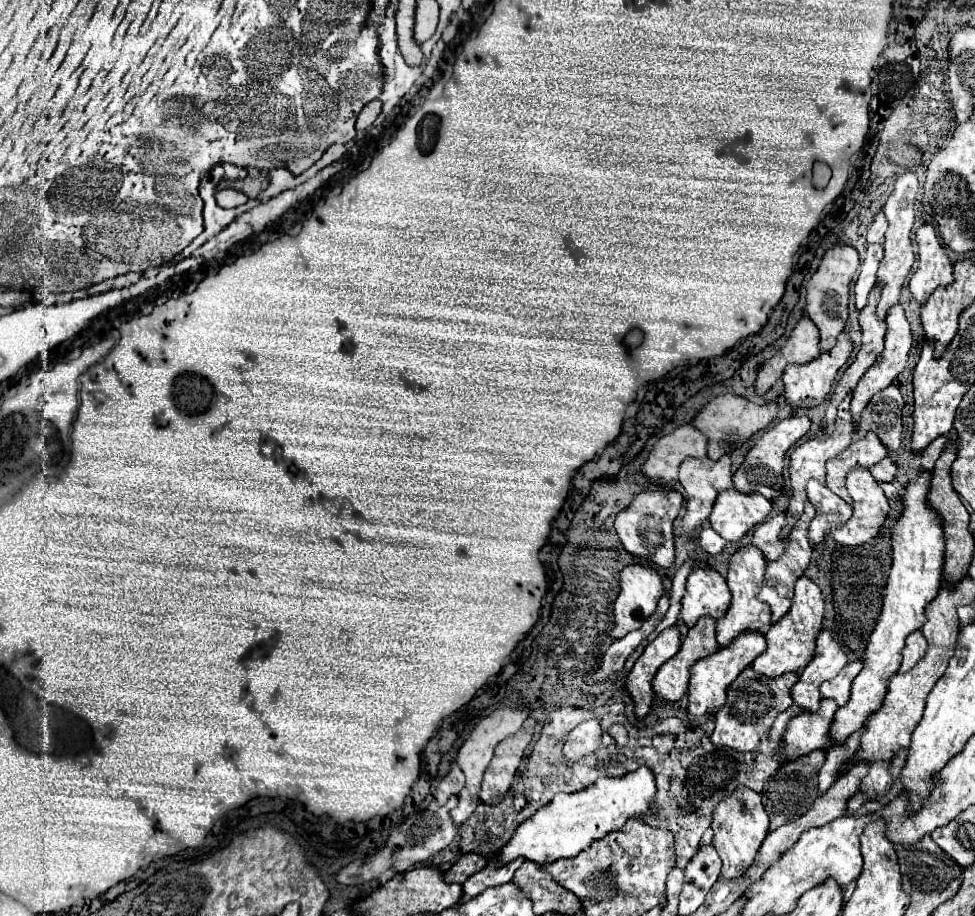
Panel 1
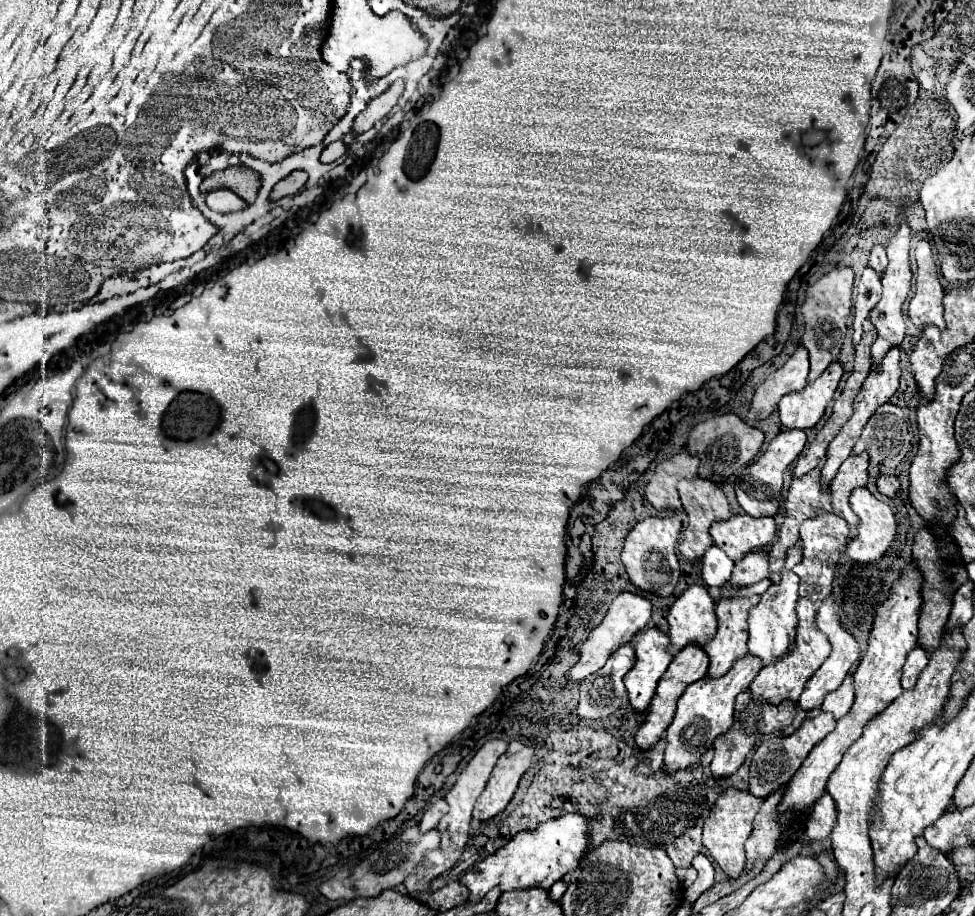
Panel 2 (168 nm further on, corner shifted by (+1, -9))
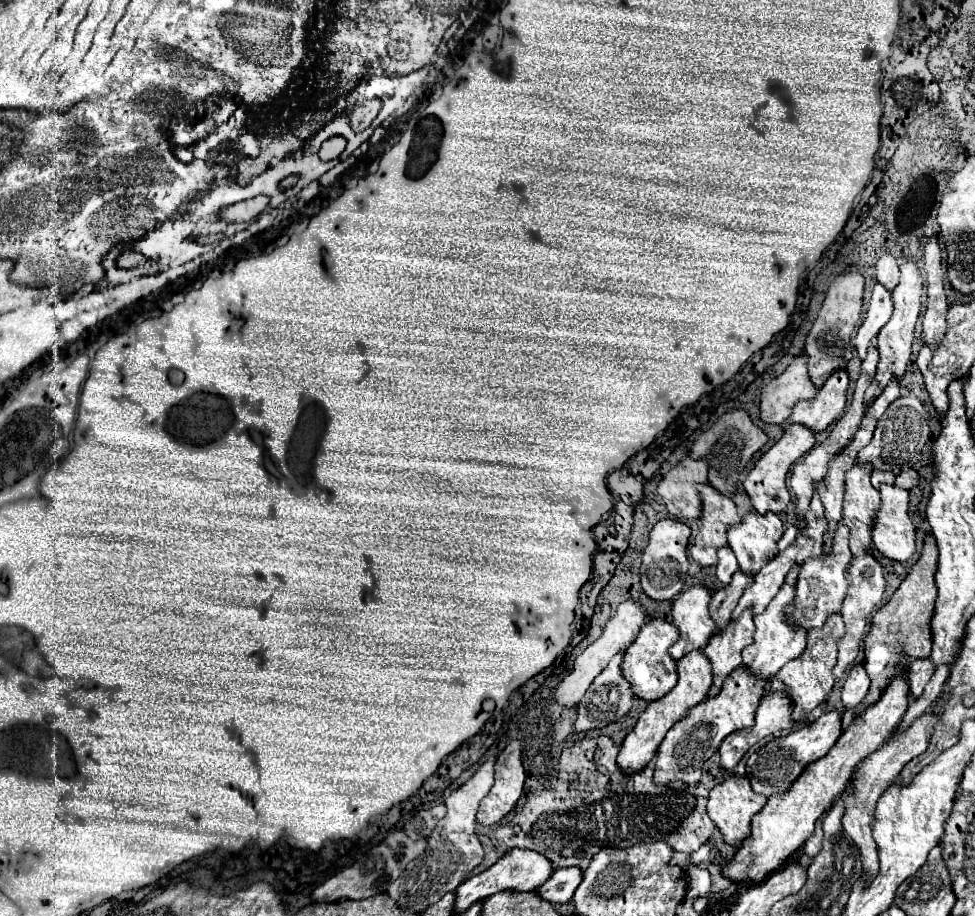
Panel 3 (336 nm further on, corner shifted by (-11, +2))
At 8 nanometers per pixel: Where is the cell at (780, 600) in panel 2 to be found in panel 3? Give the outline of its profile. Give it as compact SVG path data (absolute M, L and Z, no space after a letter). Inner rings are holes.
M794 567L788 577L786 577L786 583L782 585L782 589L778 591L778 595L774 597L774 601L766 607L766 611L762 615L756 615L754 617L754 625L756 625L756 631L754 631L754 643L750 647L744 647L742 649L742 665L748 667L756 677L764 679L764 693L770 691L770 681L774 679L774 675L792 659L800 657L806 649L806 631L804 629L796 629L792 627L788 621L786 621L786 615L784 615L784 607L788 603L792 603L794 599L794 583L796 583L796 575L798 575L798 569Z

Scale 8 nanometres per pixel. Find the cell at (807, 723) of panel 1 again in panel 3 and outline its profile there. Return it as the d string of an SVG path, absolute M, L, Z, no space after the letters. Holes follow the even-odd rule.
M830 711L824 713L822 717L818 717L814 723L792 731L786 737L780 739L772 739L770 743L766 743L764 747L760 747L758 751L754 751L748 757L746 763L746 777L752 785L752 789L764 797L772 797L776 793L784 793L792 787L792 783L800 777L800 773L814 761L818 761L820 757L824 757L832 745L838 741L842 729L840 729L840 713L838 711Z

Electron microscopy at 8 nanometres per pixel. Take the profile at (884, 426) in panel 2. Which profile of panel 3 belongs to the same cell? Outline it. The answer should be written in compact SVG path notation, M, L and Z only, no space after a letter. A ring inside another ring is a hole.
M902 395L880 417L870 445L866 445L858 453L858 463L870 465L870 469L900 473L902 469L916 467L922 461L922 449L928 443L928 439L930 439L930 425L926 419L924 405L914 395Z

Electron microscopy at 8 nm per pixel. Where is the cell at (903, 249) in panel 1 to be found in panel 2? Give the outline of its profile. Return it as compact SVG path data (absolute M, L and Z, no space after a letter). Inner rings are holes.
M902 218L902 224L900 228L894 232L894 236L890 238L888 246L886 246L886 252L888 252L888 268L884 270L882 274L882 298L880 302L876 304L876 308L870 312L870 320L872 324L876 326L876 332L878 332L878 338L876 342L872 344L872 364L880 364L880 360L884 358L884 354L902 342L904 338L904 318L902 318L902 304L908 296L908 290L910 290L910 280L912 280L912 268L910 268L910 258L908 258L908 250L910 250L910 226L908 226L908 220Z

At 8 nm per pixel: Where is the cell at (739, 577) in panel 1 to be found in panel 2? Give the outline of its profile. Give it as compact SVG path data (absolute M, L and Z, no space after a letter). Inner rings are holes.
M758 594L744 598L726 598L718 602L718 632L704 646L710 658L710 678L724 676L736 658L748 654L748 612L756 602L760 602Z

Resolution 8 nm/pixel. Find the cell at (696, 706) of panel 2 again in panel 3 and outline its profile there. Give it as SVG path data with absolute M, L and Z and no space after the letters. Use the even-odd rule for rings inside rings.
M744 667L732 671L718 697L706 697L666 733L654 765L656 783L672 785L674 781L682 781L686 785L694 785L700 781L702 765L712 757L712 753L716 753L720 741L738 729L754 725L754 713L762 695L762 685L764 681L752 677L752 673L748 673Z

